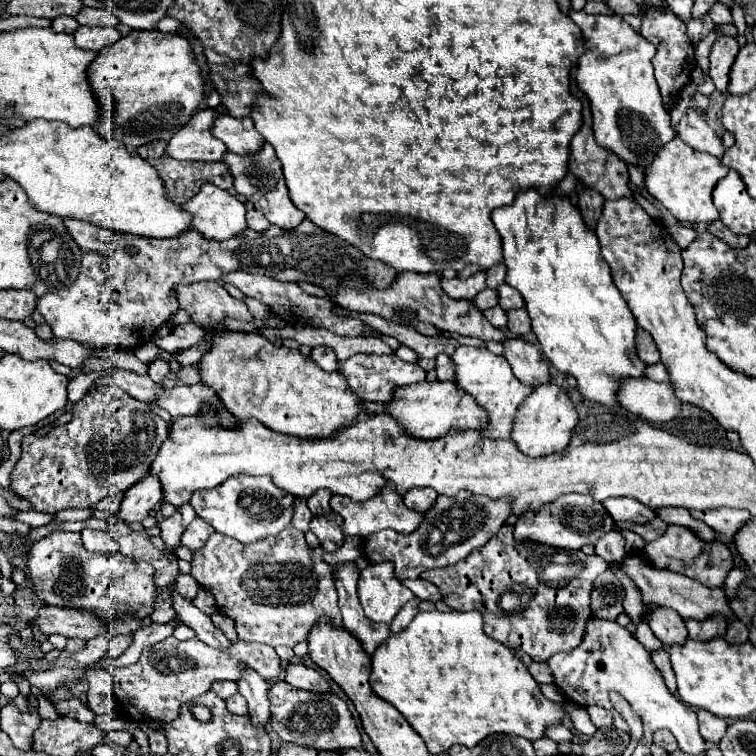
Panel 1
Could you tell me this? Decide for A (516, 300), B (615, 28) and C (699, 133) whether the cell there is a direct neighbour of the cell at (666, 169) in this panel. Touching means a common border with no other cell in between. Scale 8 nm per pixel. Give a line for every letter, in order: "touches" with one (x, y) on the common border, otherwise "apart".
A: apart
B: touches (658, 152)
C: touches (696, 149)

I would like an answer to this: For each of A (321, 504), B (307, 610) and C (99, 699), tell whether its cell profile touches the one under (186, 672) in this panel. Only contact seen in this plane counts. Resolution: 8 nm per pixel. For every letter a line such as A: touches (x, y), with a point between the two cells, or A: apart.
A: apart
B: touches (258, 642)
C: touches (112, 690)

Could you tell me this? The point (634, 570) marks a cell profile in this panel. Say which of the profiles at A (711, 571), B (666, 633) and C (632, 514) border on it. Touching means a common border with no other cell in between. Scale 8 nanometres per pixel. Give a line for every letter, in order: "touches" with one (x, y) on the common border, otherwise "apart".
A: touches (679, 573)
B: touches (670, 608)
C: apart

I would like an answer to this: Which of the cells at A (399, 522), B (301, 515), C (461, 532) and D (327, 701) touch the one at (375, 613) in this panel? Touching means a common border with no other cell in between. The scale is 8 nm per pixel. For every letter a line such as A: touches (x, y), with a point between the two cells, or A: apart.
A: apart
B: apart
C: touches (393, 568)
D: apart

